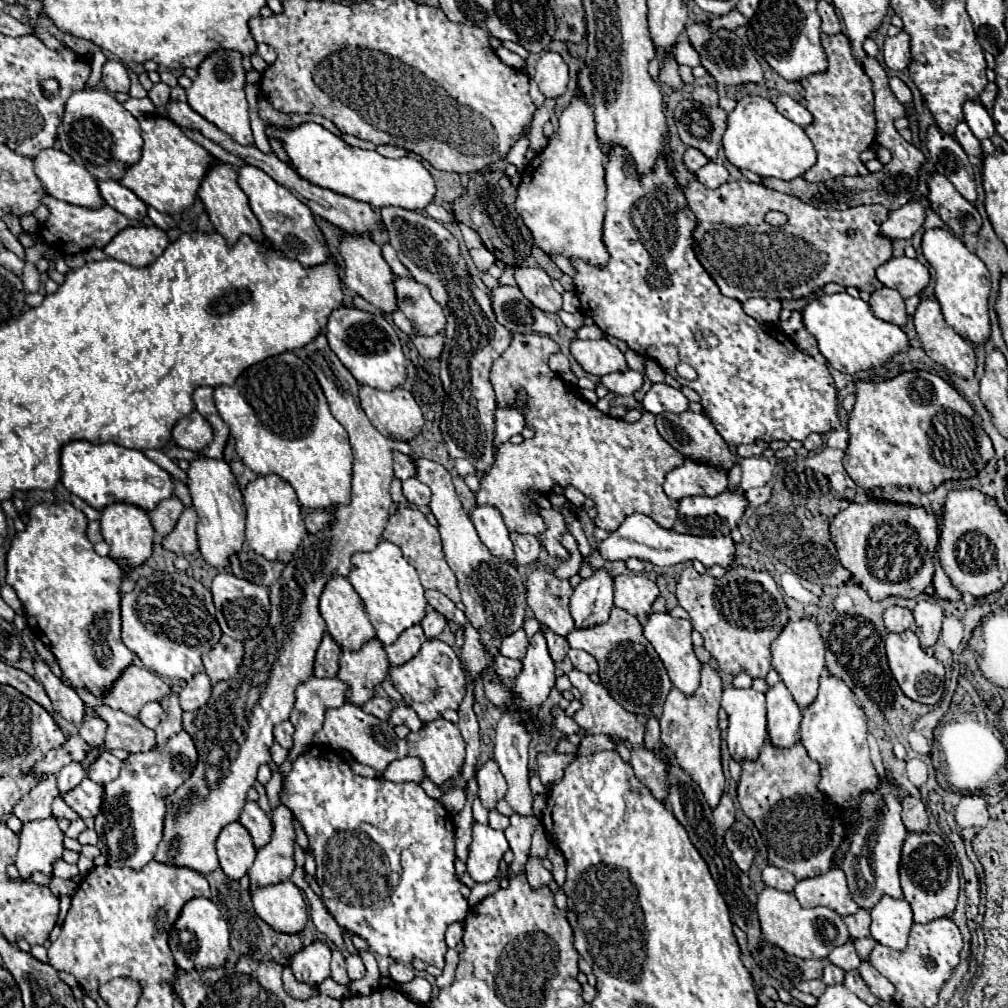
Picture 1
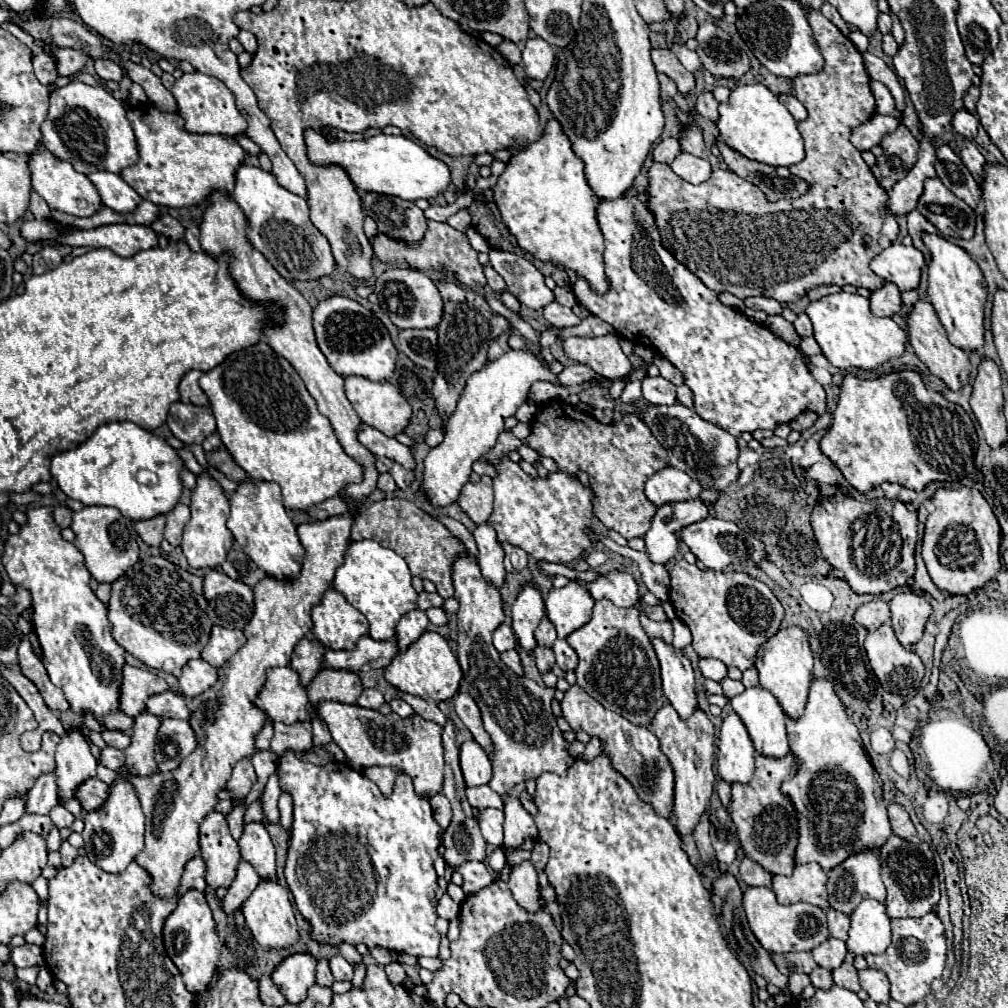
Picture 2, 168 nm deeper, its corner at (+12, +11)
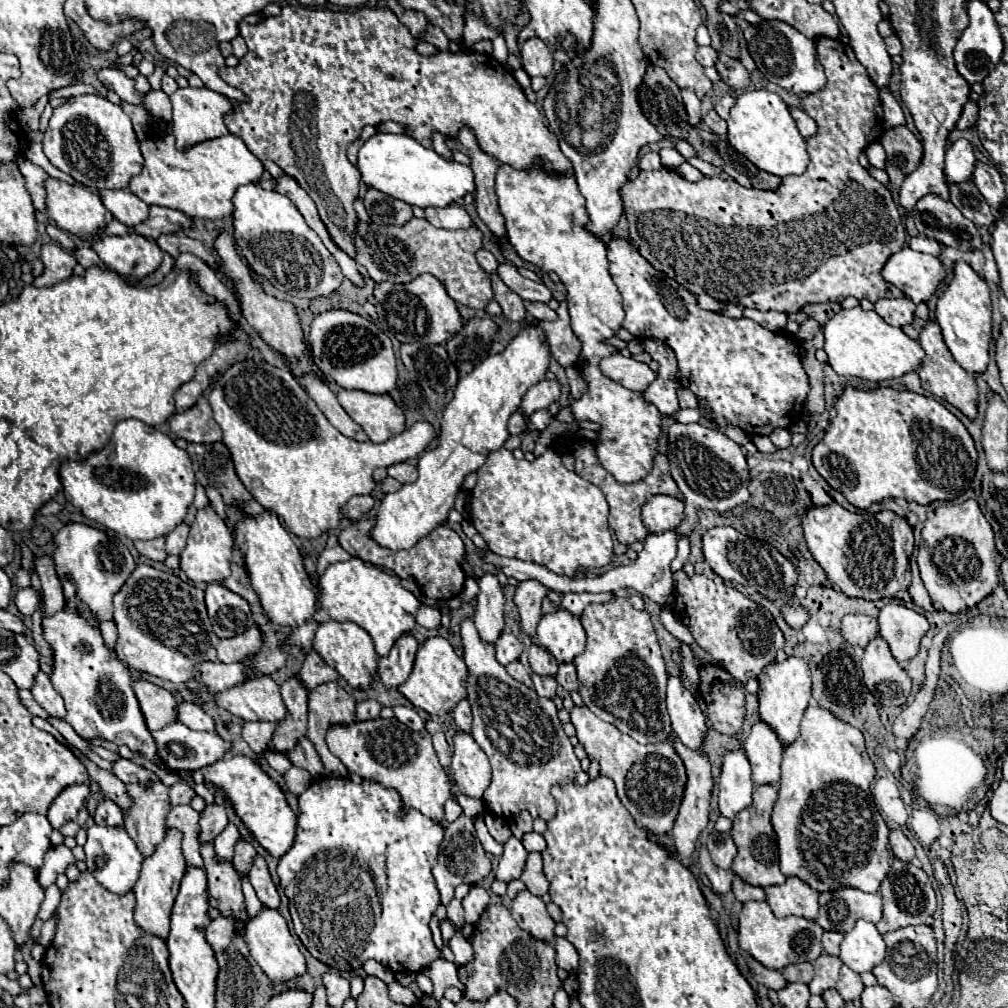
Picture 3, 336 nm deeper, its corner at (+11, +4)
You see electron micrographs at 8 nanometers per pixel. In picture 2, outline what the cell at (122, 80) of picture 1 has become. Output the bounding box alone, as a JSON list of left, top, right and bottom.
[94,59,122,81]

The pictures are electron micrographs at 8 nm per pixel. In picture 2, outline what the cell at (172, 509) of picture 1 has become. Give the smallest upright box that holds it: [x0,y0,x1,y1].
[134,515,166,547]

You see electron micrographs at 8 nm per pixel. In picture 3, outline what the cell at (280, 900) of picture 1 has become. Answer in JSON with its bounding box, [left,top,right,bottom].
[245,908,305,984]

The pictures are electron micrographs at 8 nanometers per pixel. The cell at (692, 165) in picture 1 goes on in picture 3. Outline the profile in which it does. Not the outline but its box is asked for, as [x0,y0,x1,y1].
[637,152,661,170]

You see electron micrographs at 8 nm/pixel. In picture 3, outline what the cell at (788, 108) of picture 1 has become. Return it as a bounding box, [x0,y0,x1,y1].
[791,108,817,138]

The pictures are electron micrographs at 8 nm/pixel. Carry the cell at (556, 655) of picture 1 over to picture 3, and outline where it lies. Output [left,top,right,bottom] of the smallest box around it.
[533,674,557,700]

